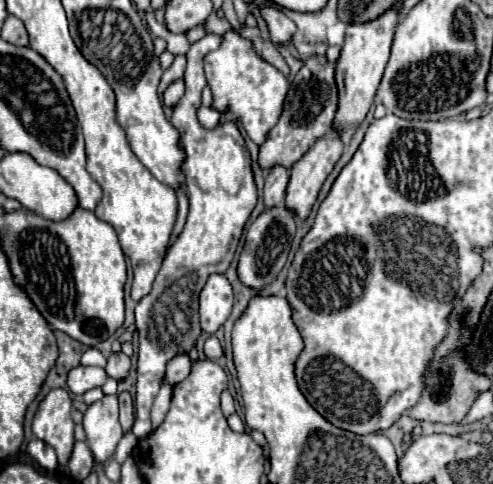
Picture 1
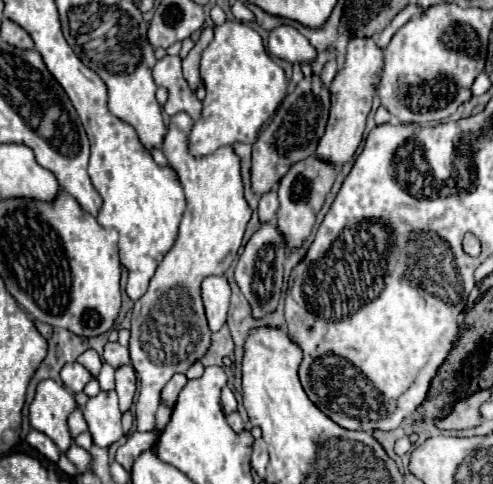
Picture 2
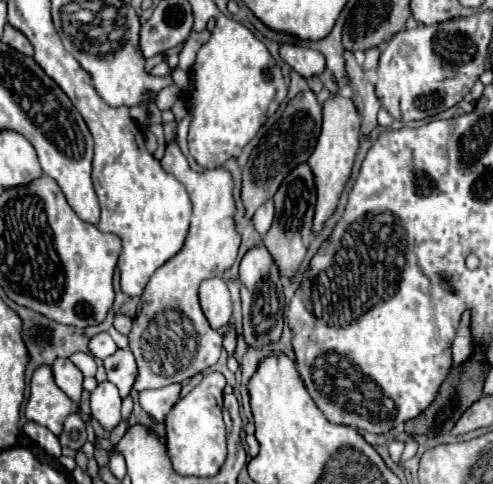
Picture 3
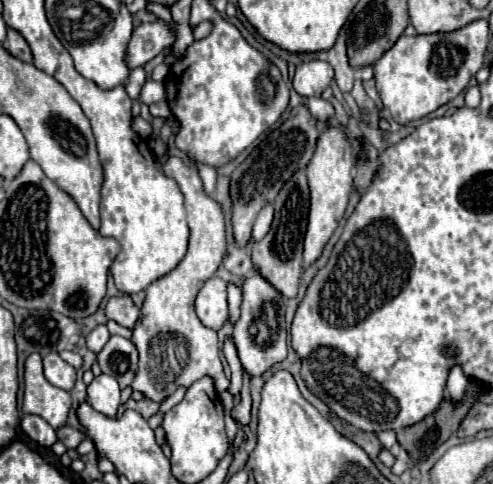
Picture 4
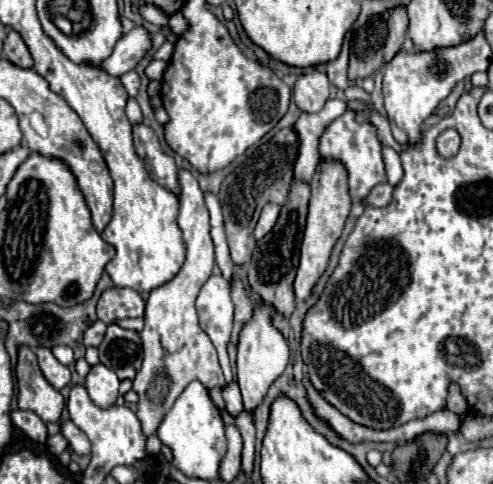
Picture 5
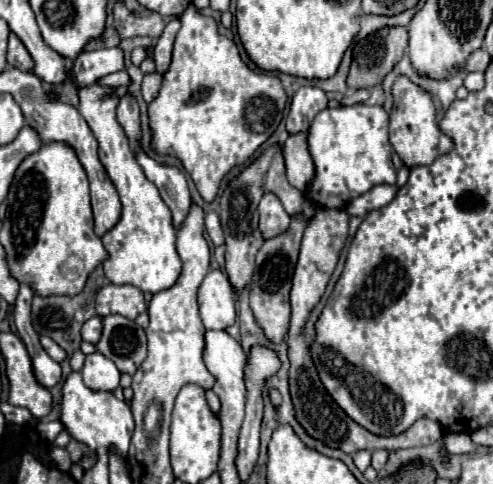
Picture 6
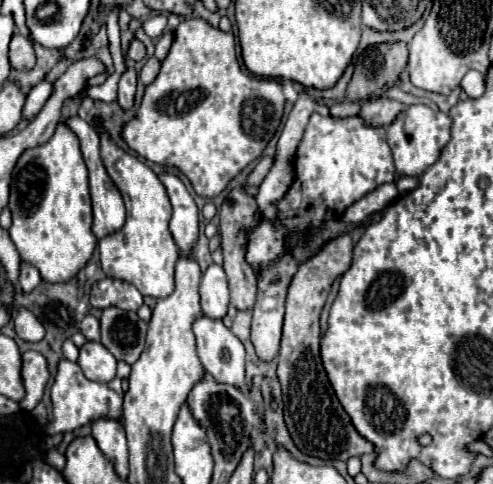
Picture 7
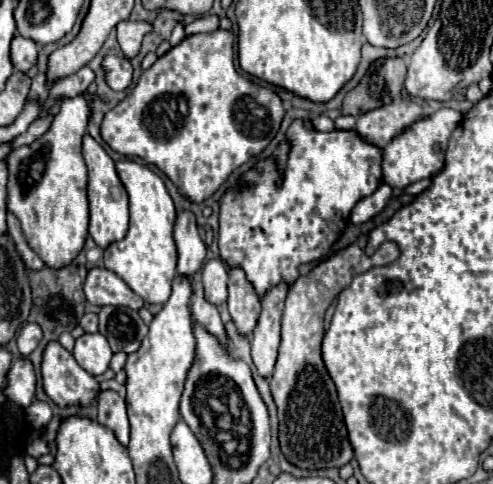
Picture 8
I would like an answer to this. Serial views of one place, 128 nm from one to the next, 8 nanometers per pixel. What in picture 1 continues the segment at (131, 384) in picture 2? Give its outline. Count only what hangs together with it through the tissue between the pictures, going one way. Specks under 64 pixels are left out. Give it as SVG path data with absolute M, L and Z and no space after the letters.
M122 392L120 394L120 424L124 434L132 430L132 422L134 422L134 402L128 392Z

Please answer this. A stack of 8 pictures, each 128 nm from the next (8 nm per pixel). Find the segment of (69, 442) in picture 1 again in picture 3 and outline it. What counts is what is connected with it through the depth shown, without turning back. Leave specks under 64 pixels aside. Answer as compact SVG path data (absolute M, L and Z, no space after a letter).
M38 368L30 382L30 398L26 418L48 428L52 434L62 434L62 424L72 412L72 400L56 386L50 368Z

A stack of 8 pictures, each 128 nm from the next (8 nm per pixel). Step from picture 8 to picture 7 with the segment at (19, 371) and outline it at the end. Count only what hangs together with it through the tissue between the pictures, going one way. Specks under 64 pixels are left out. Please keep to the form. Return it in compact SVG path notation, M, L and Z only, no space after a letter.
M28 350L22 356L24 356L24 388L26 388L26 396L20 402L20 406L22 406L22 410L30 412L42 400L46 382L50 378L50 372L48 372L48 362L40 352Z

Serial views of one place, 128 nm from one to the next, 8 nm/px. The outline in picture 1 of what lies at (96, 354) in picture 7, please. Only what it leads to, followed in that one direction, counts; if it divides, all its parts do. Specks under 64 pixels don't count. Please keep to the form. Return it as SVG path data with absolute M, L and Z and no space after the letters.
M104 396L102 400L88 406L84 414L86 444L94 454L96 464L104 464L116 450L122 428L118 424L118 398Z

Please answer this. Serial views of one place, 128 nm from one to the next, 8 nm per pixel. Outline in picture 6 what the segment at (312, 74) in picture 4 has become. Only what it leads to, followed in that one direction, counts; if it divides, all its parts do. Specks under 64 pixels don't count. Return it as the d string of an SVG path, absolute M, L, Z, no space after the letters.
M300 86L290 104L290 114L286 120L288 132L296 134L302 130L308 130L314 116L322 112L328 106L328 102L328 96L324 90L316 86Z

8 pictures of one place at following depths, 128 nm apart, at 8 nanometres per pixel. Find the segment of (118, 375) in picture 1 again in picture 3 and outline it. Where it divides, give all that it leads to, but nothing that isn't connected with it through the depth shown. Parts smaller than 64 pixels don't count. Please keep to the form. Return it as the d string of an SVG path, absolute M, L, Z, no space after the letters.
M102 332L102 334L98 334L98 336L94 336L92 340L90 340L90 352L96 356L96 358L108 358L108 356L112 356L114 352L118 350L118 346L114 344L114 340L110 338L110 334L108 332Z

